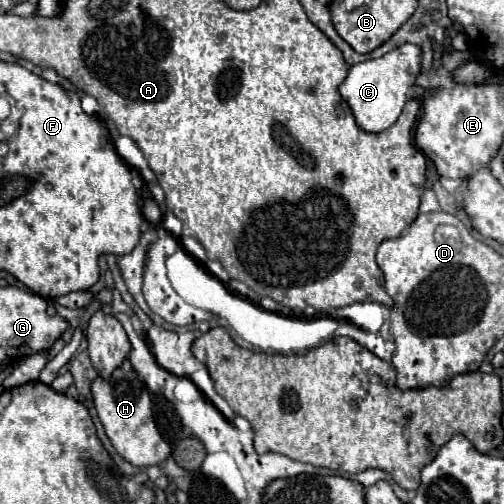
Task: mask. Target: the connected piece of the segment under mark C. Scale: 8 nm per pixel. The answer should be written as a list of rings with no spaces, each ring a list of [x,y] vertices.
[[[406,43],[380,59],[366,59],[350,67],[338,91],[342,99],[350,105],[360,129],[368,133],[380,133],[396,123],[404,103],[408,101],[408,89],[414,85],[416,75],[420,73],[420,55],[422,51],[418,45]]]

